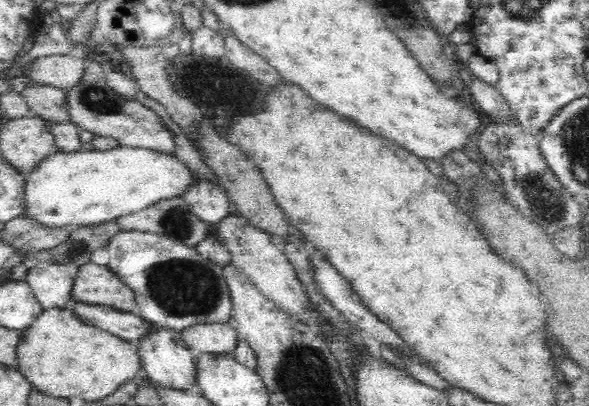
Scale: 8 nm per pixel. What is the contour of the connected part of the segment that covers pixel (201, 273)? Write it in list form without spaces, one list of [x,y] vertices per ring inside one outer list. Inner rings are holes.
[[[122,230],[112,237],[110,244],[105,248],[109,253],[108,268],[120,278],[120,281],[134,290],[137,313],[155,328],[167,328],[181,334],[184,328],[196,324],[224,324],[230,320],[233,301],[223,268],[204,258],[195,248],[151,232]]]

